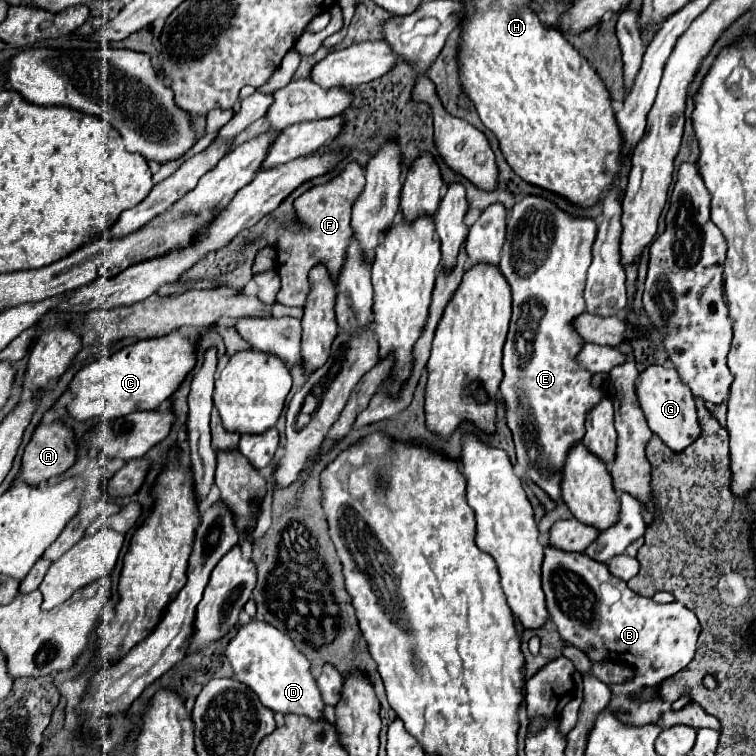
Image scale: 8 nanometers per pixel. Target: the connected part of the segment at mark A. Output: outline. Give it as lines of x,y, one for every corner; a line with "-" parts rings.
60,421
38,425
24,449
18,479
28,485
40,485
60,477
76,461
74,433

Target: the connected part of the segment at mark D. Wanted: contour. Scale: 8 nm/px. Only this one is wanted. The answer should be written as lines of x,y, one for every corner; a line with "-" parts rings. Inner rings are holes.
252,619
238,627
236,635
228,641
226,657
234,669
234,677
248,685
262,701
262,705
280,713
296,713
318,719
324,711
324,703
316,681
310,673
308,659
278,631
266,621

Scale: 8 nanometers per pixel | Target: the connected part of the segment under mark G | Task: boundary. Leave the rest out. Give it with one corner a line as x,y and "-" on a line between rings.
648,365
638,381
638,399
640,407
648,419
648,427
652,433
656,433
672,451
682,451
690,443
694,443
700,435
698,427
698,417
696,417
696,407
694,407
694,397
690,389
680,383
678,373
674,367
662,367
662,365

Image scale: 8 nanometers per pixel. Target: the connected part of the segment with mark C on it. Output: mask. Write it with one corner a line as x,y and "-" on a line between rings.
174,331
158,339
142,339
111,356
102,356
82,367
68,385
72,401
66,405
70,417
84,421
92,417
116,419
134,411
152,411
166,401
194,367
194,343

